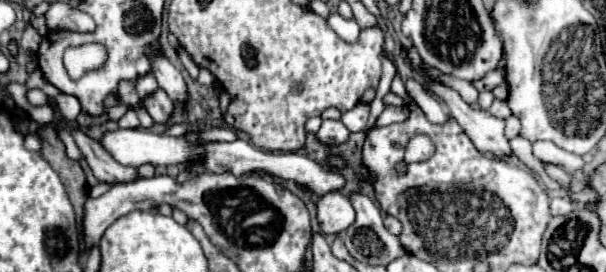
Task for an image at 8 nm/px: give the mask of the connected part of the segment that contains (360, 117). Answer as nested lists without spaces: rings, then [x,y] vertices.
[[[356,104],[352,110],[342,114],[342,122],[346,124],[346,128],[350,132],[360,132],[362,128],[366,128],[368,124],[368,116],[370,116],[370,104]]]

